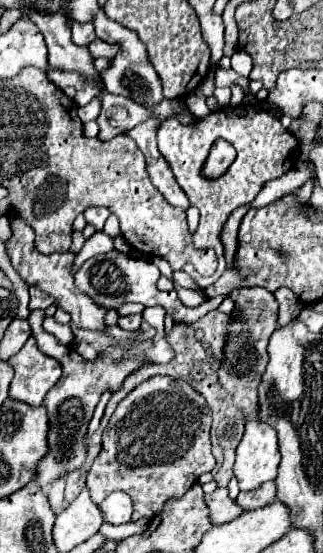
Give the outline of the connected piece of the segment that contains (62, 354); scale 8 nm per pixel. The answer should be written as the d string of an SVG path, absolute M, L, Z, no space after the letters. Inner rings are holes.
M31 310L29 324L33 328L33 336L37 340L39 350L53 356L55 360L59 360L59 364L63 368L59 382L47 392L47 396L43 400L43 406L47 408L47 416L49 416L49 432L47 432L49 450L37 464L35 480L39 482L41 488L47 488L47 486L51 486L51 482L67 476L69 472L73 472L85 464L85 458L87 458L85 434L87 434L87 426L91 422L93 410L95 410L103 390L117 390L121 386L121 382L125 380L125 376L131 374L131 370L139 368L143 362L169 362L173 358L173 350L165 342L163 332L159 332L155 338L143 340L129 348L111 346L105 356L97 358L95 362L85 362L73 346L63 346L57 342L57 338L53 334L45 332L43 320L45 320L45 310Z

